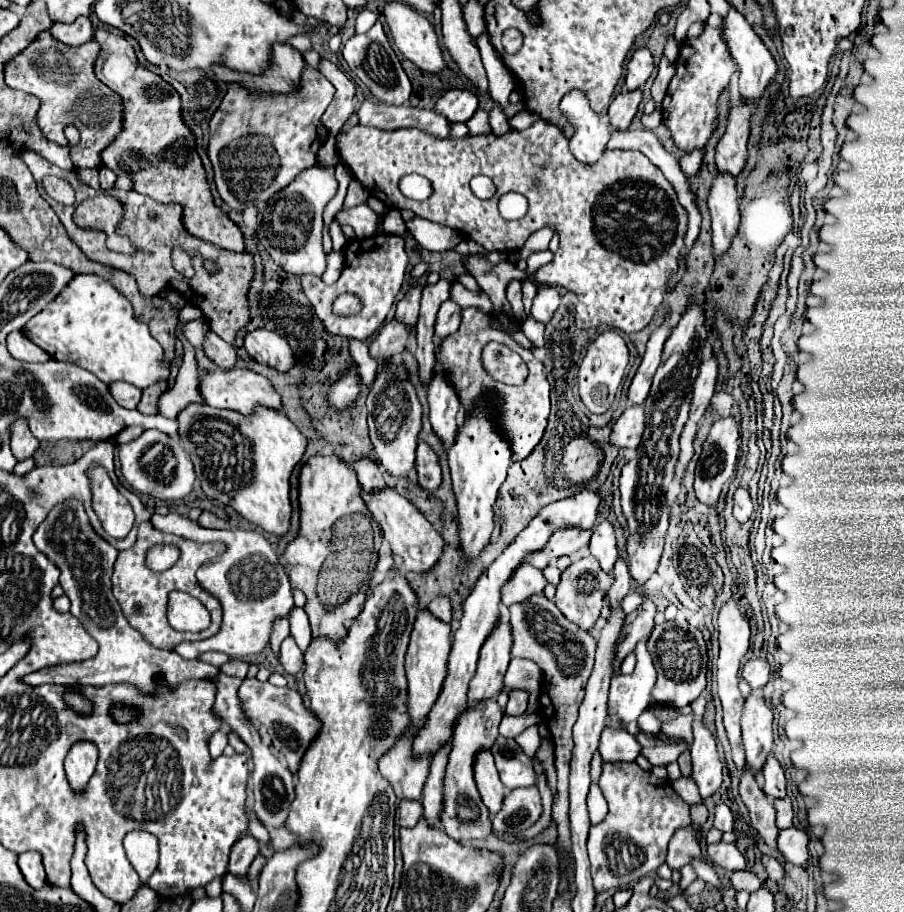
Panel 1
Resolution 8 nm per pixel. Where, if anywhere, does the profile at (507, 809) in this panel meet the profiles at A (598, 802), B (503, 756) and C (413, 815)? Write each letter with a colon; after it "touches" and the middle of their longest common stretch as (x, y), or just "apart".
A: apart
B: touches (520, 787)
C: apart

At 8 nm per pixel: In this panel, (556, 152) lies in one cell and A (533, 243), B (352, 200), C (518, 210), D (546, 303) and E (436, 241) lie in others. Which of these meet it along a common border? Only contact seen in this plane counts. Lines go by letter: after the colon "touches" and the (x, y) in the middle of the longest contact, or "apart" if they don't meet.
A: touches (531, 235)
B: touches (362, 184)
C: touches (518, 218)
D: touches (551, 286)
E: touches (441, 224)

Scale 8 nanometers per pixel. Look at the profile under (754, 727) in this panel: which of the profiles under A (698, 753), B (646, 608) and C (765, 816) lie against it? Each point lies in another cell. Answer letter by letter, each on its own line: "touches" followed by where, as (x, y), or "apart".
A: apart
B: apart
C: touches (752, 771)

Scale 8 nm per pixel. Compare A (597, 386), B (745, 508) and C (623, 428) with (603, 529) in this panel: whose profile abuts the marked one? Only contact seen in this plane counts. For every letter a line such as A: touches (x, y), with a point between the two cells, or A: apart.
A: apart
B: apart
C: apart

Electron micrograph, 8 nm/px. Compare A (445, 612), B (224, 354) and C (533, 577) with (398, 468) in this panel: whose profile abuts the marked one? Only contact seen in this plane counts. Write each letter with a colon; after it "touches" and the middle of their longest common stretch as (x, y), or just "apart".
A: apart
B: apart
C: apart

